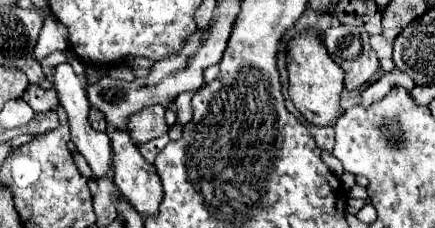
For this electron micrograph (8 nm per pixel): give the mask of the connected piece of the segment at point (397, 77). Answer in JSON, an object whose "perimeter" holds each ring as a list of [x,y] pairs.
{"perimeter":[[[394,71],[394,73],[384,73],[378,81],[374,81],[370,87],[366,87],[362,93],[360,93],[360,105],[368,107],[372,105],[374,101],[380,101],[392,87],[406,87],[406,89],[414,89],[416,83],[412,81],[410,75],[404,75],[402,71]]]}

